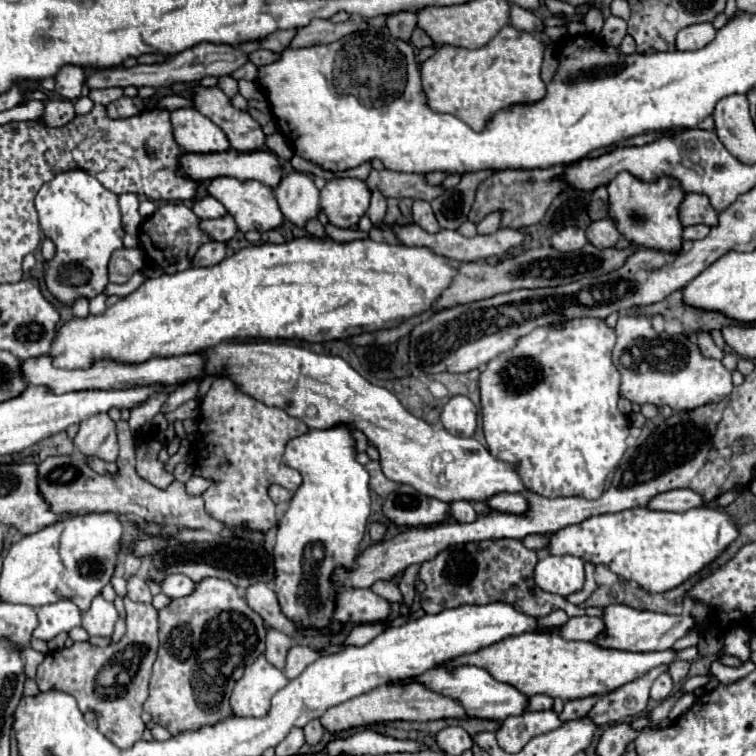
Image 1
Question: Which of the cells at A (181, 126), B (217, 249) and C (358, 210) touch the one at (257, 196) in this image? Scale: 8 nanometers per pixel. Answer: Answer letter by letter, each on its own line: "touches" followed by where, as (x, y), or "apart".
A: apart
B: apart
C: apart

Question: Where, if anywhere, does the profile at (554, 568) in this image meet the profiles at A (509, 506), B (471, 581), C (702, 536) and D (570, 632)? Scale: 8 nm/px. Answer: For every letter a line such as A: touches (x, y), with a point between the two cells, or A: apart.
A: apart
B: touches (541, 587)
C: touches (567, 553)
D: apart

